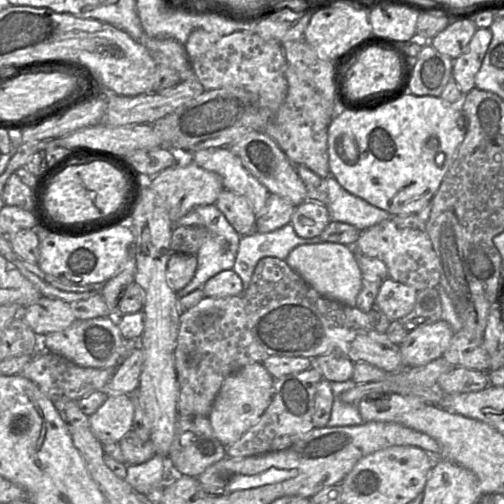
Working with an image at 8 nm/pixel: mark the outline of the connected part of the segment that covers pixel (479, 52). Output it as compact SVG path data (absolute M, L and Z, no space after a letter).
M477 28L466 52L453 59L452 78L462 94L465 95L475 88L475 76L481 68L491 39L489 28Z

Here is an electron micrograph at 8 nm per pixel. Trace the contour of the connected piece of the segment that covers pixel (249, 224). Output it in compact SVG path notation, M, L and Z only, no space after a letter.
M223 189L215 205L238 234L245 236L255 232L257 216L244 196Z

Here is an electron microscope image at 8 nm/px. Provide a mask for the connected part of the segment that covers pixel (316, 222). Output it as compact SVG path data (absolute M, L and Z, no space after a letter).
M308 200L296 207L291 218L294 230L301 238L319 236L330 222L327 206Z

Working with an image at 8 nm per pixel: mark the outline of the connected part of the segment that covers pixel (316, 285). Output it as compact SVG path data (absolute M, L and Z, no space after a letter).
M339 243L301 245L294 248L285 261L322 296L349 307L356 307L357 296L362 285L362 273L352 246Z

